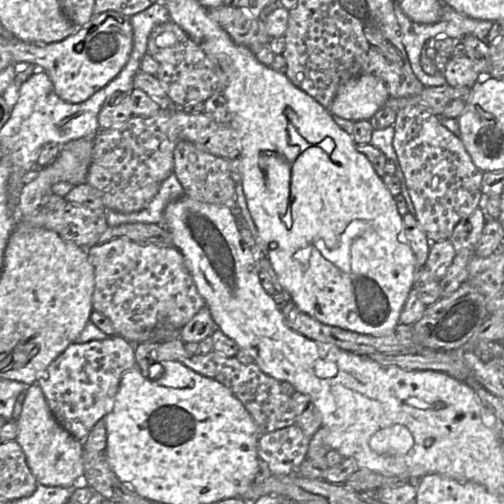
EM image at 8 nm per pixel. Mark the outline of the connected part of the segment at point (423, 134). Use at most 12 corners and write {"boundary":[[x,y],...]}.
{"boundary":[[396,113],[392,144],[415,218],[450,239],[483,172],[438,116]]}

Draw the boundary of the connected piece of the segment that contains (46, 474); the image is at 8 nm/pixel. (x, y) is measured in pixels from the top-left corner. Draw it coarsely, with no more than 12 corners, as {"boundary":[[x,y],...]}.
{"boundary":[[38,383],[25,391],[17,443],[36,480],[72,486],[84,445],[54,417]]}

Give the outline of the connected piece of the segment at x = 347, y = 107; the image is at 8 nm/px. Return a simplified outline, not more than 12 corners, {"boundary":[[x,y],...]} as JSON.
{"boundary":[[360,75],[339,87],[328,110],[369,120],[389,97],[382,79]]}

